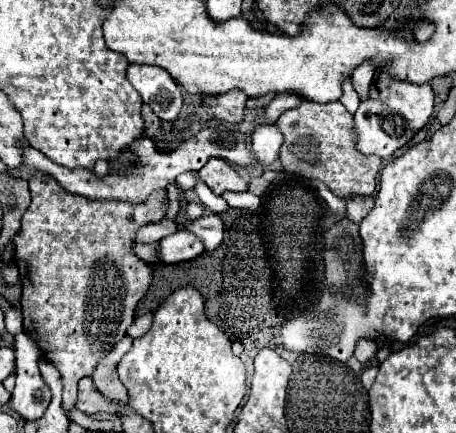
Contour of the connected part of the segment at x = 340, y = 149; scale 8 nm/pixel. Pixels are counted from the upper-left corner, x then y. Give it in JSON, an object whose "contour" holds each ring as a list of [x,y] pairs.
{"contour":[[[303,101],[299,107],[287,109],[277,119],[277,125],[285,135],[285,143],[279,151],[279,159],[285,171],[323,181],[337,197],[373,195],[377,173],[381,169],[381,157],[363,155],[361,151],[357,151],[353,115],[347,113],[341,101],[327,105]]]}

